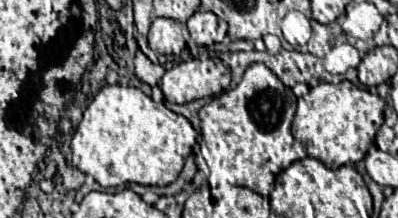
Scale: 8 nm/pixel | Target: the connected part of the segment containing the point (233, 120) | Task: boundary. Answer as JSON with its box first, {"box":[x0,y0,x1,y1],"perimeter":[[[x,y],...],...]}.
{"box":[200,62,306,198],"perimeter":[[[254,62],[246,70],[242,82],[234,90],[222,92],[220,96],[216,96],[212,102],[208,102],[200,110],[202,140],[206,142],[210,152],[222,164],[226,164],[226,168],[230,168],[238,186],[250,188],[250,190],[258,192],[260,196],[268,198],[268,194],[272,192],[276,176],[284,168],[288,168],[292,162],[306,158],[306,148],[290,132],[290,124],[294,120],[294,114],[296,114],[296,96],[292,94],[292,90],[288,86],[284,86],[280,82],[280,78],[270,68],[266,68],[262,62]]]}

